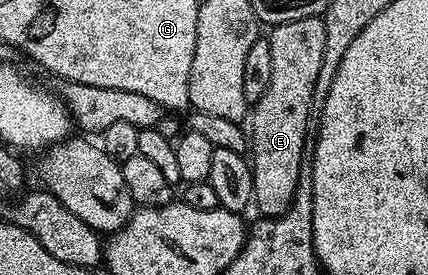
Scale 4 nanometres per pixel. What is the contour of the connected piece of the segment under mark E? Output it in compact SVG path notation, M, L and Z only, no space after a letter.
M318 16L287 20L276 23L270 30L273 31L268 31L267 37L271 44L271 84L251 106L253 206L266 219L277 218L293 203L299 168L307 157L305 137L311 134L309 117L315 114L315 80L319 80L319 68L323 68L325 19Z

